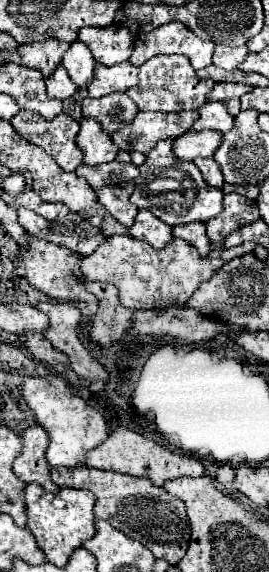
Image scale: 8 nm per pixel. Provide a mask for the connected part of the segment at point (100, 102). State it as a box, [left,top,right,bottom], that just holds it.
[82,93,138,133]

